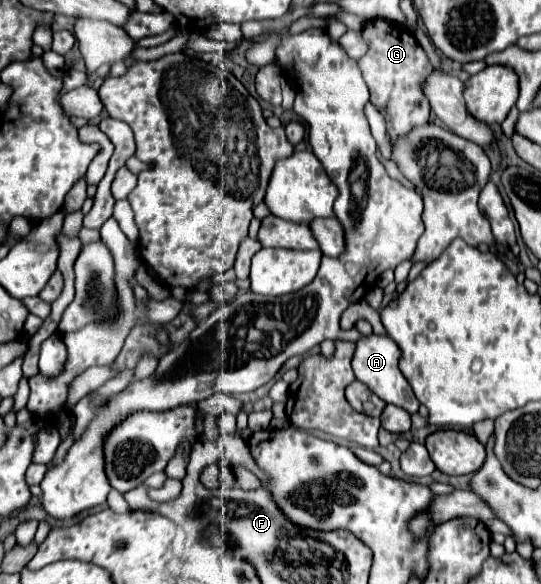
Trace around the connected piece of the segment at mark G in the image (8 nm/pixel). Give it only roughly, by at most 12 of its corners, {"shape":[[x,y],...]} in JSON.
{"shape":[[372,19],[358,59],[394,145],[428,123],[432,65],[404,25]]}

